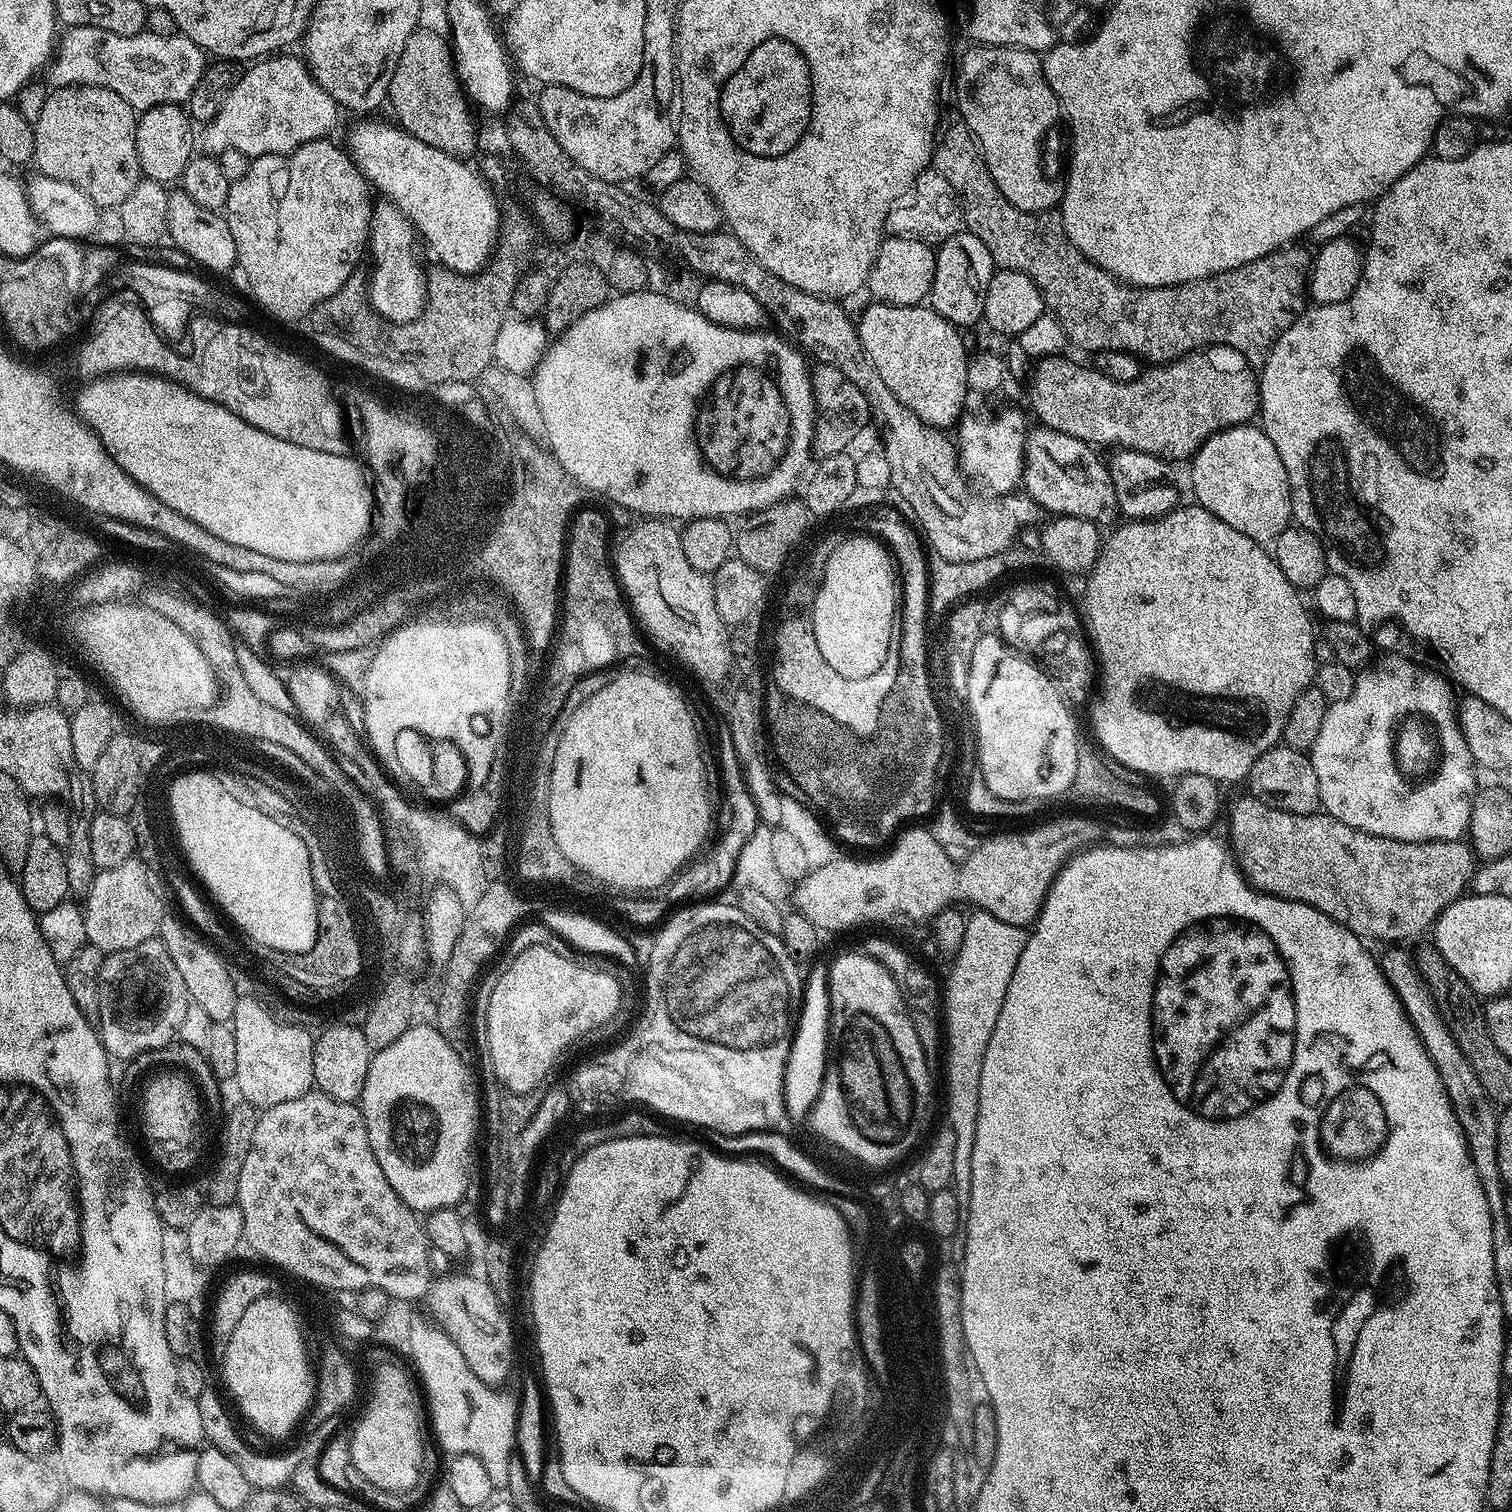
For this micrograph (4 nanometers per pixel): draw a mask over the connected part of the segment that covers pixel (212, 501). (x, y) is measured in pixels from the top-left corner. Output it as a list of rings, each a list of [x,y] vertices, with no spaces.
[[[123,370],[89,379],[86,384],[88,385],[76,396],[77,409],[75,408],[75,411],[78,413],[80,420],[91,428],[92,434],[100,440],[101,446],[108,451],[113,462],[126,475],[129,475],[138,486],[145,488],[152,494],[158,502],[164,503],[170,510],[184,515],[190,522],[197,523],[202,529],[216,535],[226,543],[244,546],[246,550],[256,550],[262,555],[278,558],[285,562],[330,560],[347,553],[346,550],[352,540],[361,531],[362,534],[371,523],[374,515],[373,491],[370,489],[361,461],[351,460],[348,454],[310,450],[306,446],[294,446],[294,442],[274,438],[274,434],[266,434],[254,426],[250,426],[250,422],[246,422],[242,418],[238,418],[238,414],[226,410],[226,406],[202,398],[198,393],[185,388],[177,380],[168,379],[167,376],[141,370]]]

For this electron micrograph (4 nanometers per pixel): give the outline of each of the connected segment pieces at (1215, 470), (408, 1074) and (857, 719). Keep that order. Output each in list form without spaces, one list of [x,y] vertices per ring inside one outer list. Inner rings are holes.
[[[1255,423],[1235,424],[1213,434],[1191,457],[1195,503],[1210,510],[1238,534],[1268,546],[1293,523],[1292,491],[1286,466],[1274,450],[1274,442]]]
[[[413,1023],[412,1027],[406,1030],[406,1034],[402,1034],[402,1038],[397,1038],[395,1042],[390,1042],[390,1046],[375,1053],[370,1062],[370,1070],[366,1070],[366,1086],[362,1086],[362,1094],[358,1103],[360,1113],[363,1114],[366,1122],[366,1134],[370,1134],[370,1146],[374,1150],[374,1158],[378,1158],[378,1166],[382,1166],[382,1174],[386,1174],[386,1182],[390,1182],[390,1186],[394,1186],[398,1198],[402,1198],[402,1202],[406,1206],[410,1206],[412,1211],[417,1214],[429,1214],[439,1211],[440,1208],[459,1205],[459,1200],[467,1197],[470,1192],[464,1186],[465,1172],[474,1168],[474,1161],[468,1156],[468,1146],[469,1144],[478,1144],[478,1128],[476,1126],[482,1122],[482,1100],[478,1092],[476,1096],[477,1081],[476,1084],[472,1081],[472,1072],[464,1064],[466,1064],[465,1057],[456,1052],[448,1039],[435,1026]]]
[[[806,632],[802,634],[802,654],[788,654],[790,658],[786,660],[786,666],[777,668],[778,686],[785,693],[791,693],[792,699],[798,699],[800,703],[810,703],[812,706],[816,704],[826,713],[836,716],[836,719],[844,720],[845,724],[851,725],[857,732],[872,732],[872,728],[876,728],[876,712],[880,712],[880,702],[896,674],[898,638],[893,636],[890,642],[892,652],[889,652],[887,663],[880,672],[876,672],[871,678],[846,682],[836,675],[826,658],[822,658],[813,632]],[[796,660],[800,660],[800,676],[796,676]],[[796,680],[800,680],[800,684],[796,684]]]

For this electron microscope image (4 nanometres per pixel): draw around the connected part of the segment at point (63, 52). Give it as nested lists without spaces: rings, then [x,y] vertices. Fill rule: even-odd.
[[[94,26],[68,28],[65,33],[65,36],[63,33],[59,37],[58,49],[47,69],[47,83],[53,89],[71,88],[81,84],[114,90],[114,94],[118,94],[118,98],[125,100],[131,108],[136,109],[137,113],[163,104],[183,105],[194,88],[198,86],[206,69],[206,54],[188,36],[179,34],[163,36],[147,30],[140,32],[137,36],[123,36],[110,34],[110,30],[98,30]]]

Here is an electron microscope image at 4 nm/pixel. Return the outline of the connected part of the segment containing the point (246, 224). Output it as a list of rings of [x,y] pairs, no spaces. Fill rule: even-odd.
[[[331,139],[306,142],[301,148],[282,156],[257,156],[249,163],[246,174],[242,178],[231,181],[228,189],[228,202],[226,205],[226,219],[230,226],[230,234],[234,234],[234,246],[236,247],[236,262],[239,271],[244,271],[248,284],[252,287],[252,296],[273,316],[276,320],[303,321],[312,307],[318,306],[323,299],[329,298],[337,291],[347,278],[361,267],[360,255],[365,255],[366,245],[370,240],[372,226],[372,209],[374,200],[368,197],[370,185],[364,178],[363,172],[352,161],[351,155],[343,147],[331,144]]]

